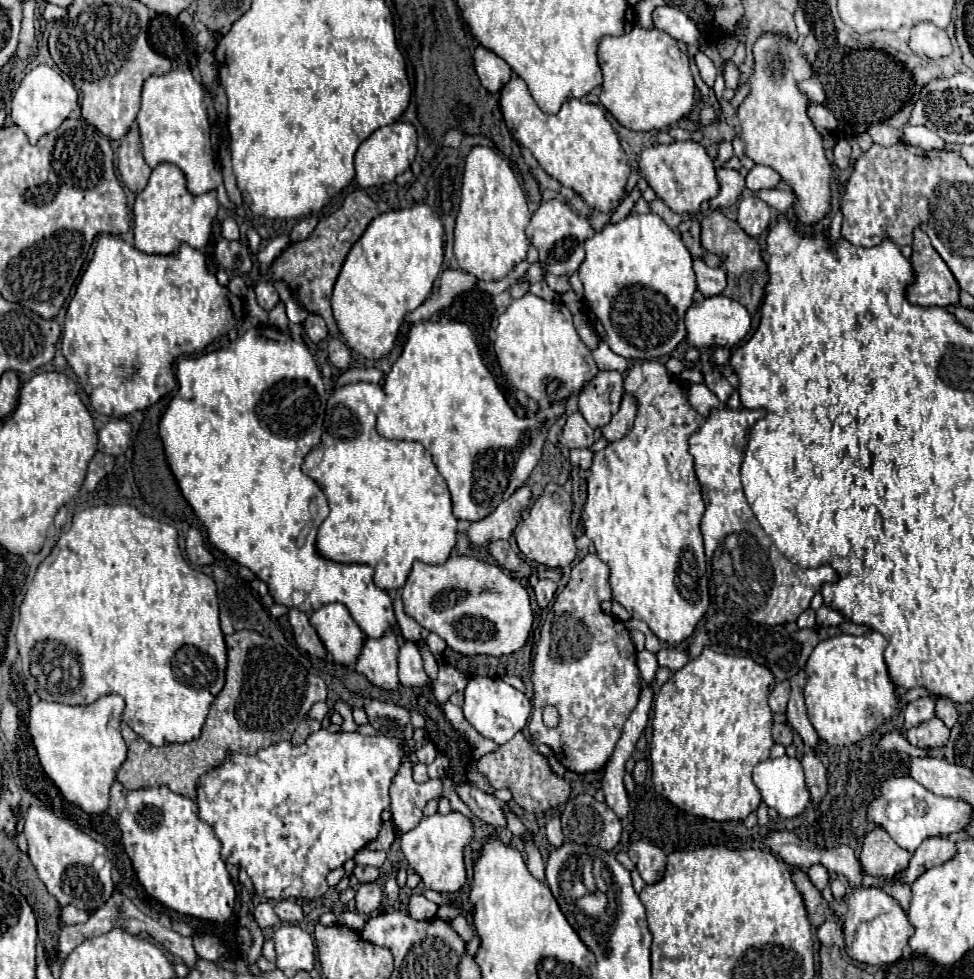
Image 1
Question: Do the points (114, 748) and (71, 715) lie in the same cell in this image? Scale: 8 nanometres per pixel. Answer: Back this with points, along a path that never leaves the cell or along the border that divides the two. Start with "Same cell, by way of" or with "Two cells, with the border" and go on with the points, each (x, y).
Same cell, by way of (87, 740)

